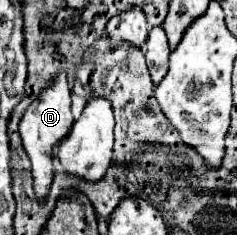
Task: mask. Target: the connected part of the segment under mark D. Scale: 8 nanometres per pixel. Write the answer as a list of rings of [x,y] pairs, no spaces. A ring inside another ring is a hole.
[[[59,73],[55,83],[47,89],[43,89],[43,93],[39,95],[39,99],[35,99],[27,113],[23,115],[21,123],[19,123],[19,133],[23,139],[23,147],[31,159],[31,173],[33,173],[33,191],[39,203],[45,203],[47,195],[49,195],[49,187],[53,183],[55,177],[55,169],[53,169],[53,149],[59,145],[59,141],[63,137],[69,135],[69,129],[73,125],[73,115],[71,115],[71,93],[69,93],[69,85],[67,85],[67,77],[65,73]]]

